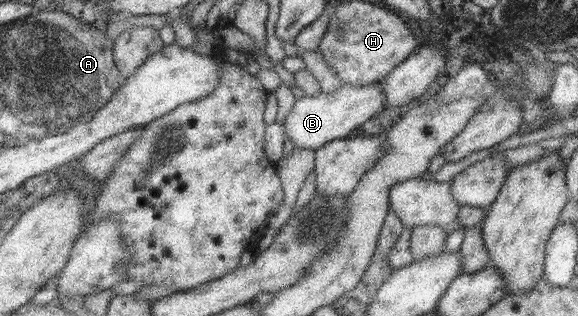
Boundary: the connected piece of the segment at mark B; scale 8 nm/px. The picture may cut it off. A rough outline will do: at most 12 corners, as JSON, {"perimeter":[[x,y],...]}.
{"perimeter":[[381,82],[295,99],[285,144],[318,149],[383,109]]}

